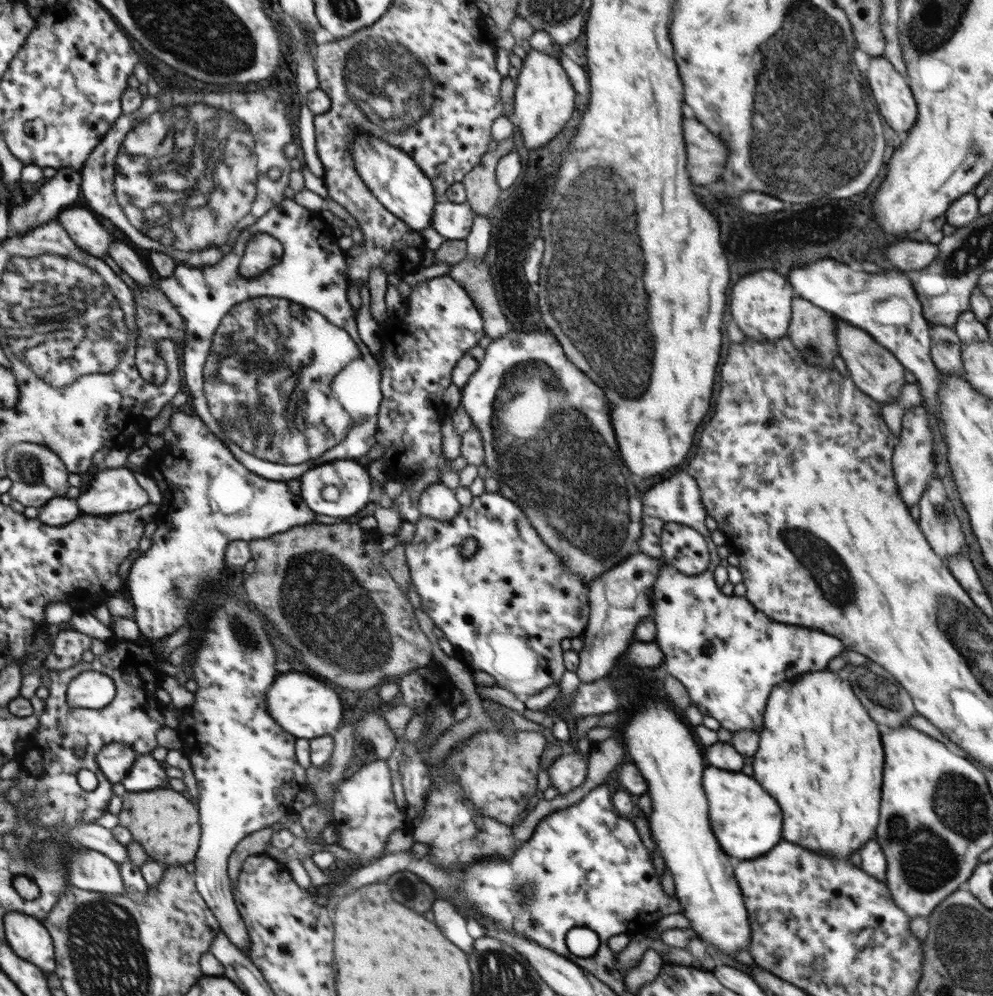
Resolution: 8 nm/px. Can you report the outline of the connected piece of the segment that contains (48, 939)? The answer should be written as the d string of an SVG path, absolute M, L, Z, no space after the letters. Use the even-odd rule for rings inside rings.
M18 911L5 916L5 940L20 959L41 967L43 972L55 973L56 944L44 923L33 915Z

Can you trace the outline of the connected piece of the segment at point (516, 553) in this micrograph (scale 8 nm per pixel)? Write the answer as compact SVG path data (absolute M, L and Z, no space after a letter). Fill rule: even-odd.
M486 491L478 497L474 497L470 507L463 507L452 520L434 520L427 516L421 516L415 524L415 535L412 542L405 546L405 555L410 570L411 584L414 590L420 596L421 609L426 613L434 624L442 630L445 638L450 641L453 646L453 657L460 660L464 665L471 666L482 672L487 672L496 680L496 685L500 688L510 690L519 698L527 698L538 694L544 688L548 688L551 684L560 682L562 674L566 672L564 661L562 660L563 650L560 642L564 638L576 638L583 634L586 630L589 614L589 590L581 578L563 566L561 558L546 546L545 542L538 536L536 529L530 524L528 517L512 502L510 499L502 496L500 493L487 493ZM472 537L478 541L478 550L468 558L462 555L462 545L466 538Z

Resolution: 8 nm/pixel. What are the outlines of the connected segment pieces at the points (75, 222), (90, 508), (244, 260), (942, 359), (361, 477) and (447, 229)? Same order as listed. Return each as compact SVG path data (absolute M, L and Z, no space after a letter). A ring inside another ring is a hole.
M70 208L70 210L62 210L57 219L82 250L98 255L98 258L109 255L116 238L108 233L92 211Z
M103 467L75 501L82 514L92 516L132 512L150 503L146 490L126 467Z
M266 233L253 234L241 258L241 274L246 278L260 276L277 265L282 255L283 246L279 240Z
M929 325L930 354L940 375L963 375L961 352L963 348L954 327Z
M342 460L342 462L330 462L330 464L322 464L318 468L312 468L308 472L304 472L300 476L300 484L302 484L302 498L304 502L316 512L316 514L326 514L326 516L334 516L346 520L348 516L357 514L370 502L370 492L372 490L372 478L369 475L367 467L360 466L352 460ZM324 486L336 486L340 490L340 500L338 502L326 502L320 492Z
M437 202L431 226L444 239L466 239L472 228L472 212L467 203Z

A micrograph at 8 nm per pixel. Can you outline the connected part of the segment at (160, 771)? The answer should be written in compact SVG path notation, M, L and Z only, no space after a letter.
M139 753L128 776L121 781L127 791L142 792L156 788L170 788L166 770L160 766L160 761L154 760L150 753Z

